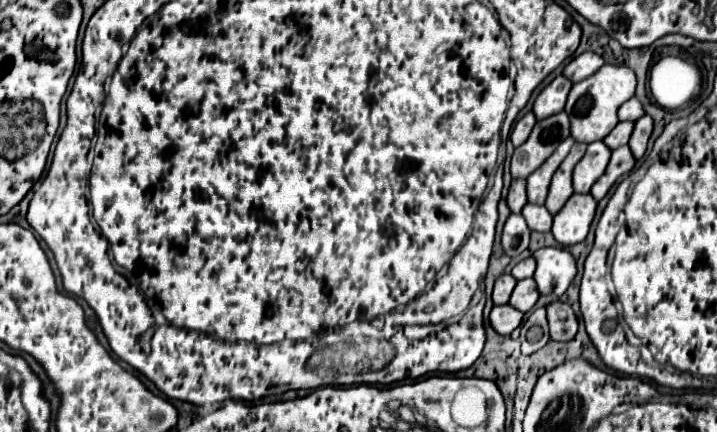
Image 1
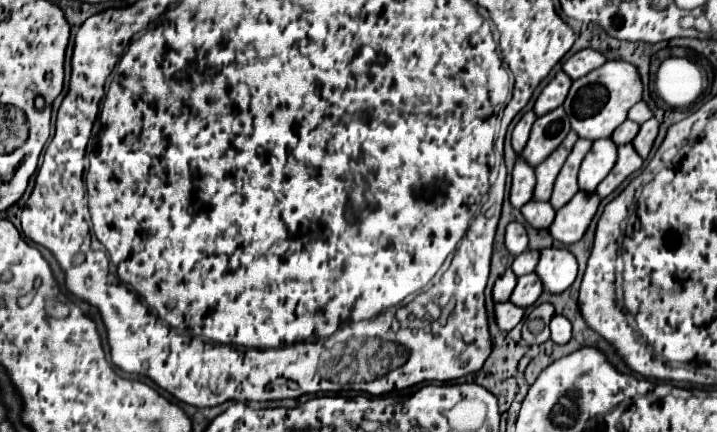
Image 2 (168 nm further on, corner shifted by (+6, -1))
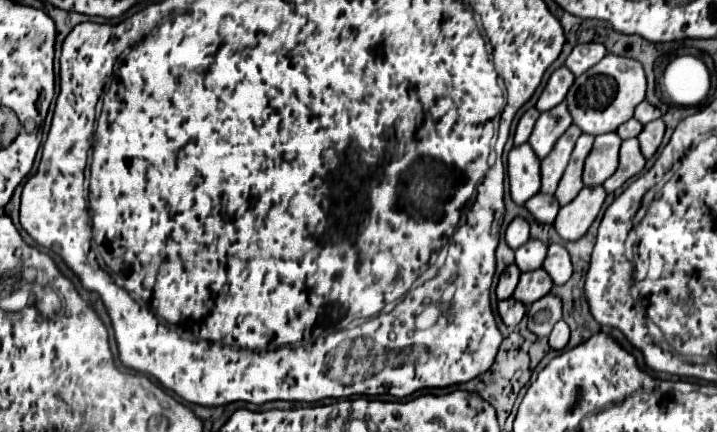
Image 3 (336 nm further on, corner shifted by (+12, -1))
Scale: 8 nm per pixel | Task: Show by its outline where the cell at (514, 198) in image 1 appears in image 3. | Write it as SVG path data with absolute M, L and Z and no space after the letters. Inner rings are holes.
M528 144L516 146L508 154L510 196L516 204L524 204L540 190L540 160Z

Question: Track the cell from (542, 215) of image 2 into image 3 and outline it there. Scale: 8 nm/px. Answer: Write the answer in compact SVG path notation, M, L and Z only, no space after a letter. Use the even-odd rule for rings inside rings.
M536 194L536 196L532 196L524 206L542 224L552 224L554 218L556 218L556 214L558 214L558 210L560 210L560 204L556 202L556 198L548 196L548 194Z

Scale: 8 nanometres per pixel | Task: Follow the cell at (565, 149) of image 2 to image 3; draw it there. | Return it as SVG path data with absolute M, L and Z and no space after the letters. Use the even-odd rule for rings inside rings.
M570 126L562 138L556 142L556 146L552 148L552 152L542 160L542 166L540 166L540 174L542 174L542 188L540 192L544 194L554 194L556 192L556 186L564 174L564 168L570 160L570 154L574 150L574 144L580 136L580 128L578 126Z

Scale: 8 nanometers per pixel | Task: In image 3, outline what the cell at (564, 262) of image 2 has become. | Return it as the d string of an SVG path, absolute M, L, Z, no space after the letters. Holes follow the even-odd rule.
M550 244L548 246L548 256L542 264L544 270L548 270L552 282L556 286L568 282L568 278L572 276L572 262L570 262L570 254L566 252L564 246L560 244Z

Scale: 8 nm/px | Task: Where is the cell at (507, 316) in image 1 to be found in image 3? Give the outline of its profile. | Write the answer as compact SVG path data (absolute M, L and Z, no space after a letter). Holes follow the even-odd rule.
M506 298L498 302L498 314L506 326L516 326L526 312L526 306L514 298Z

